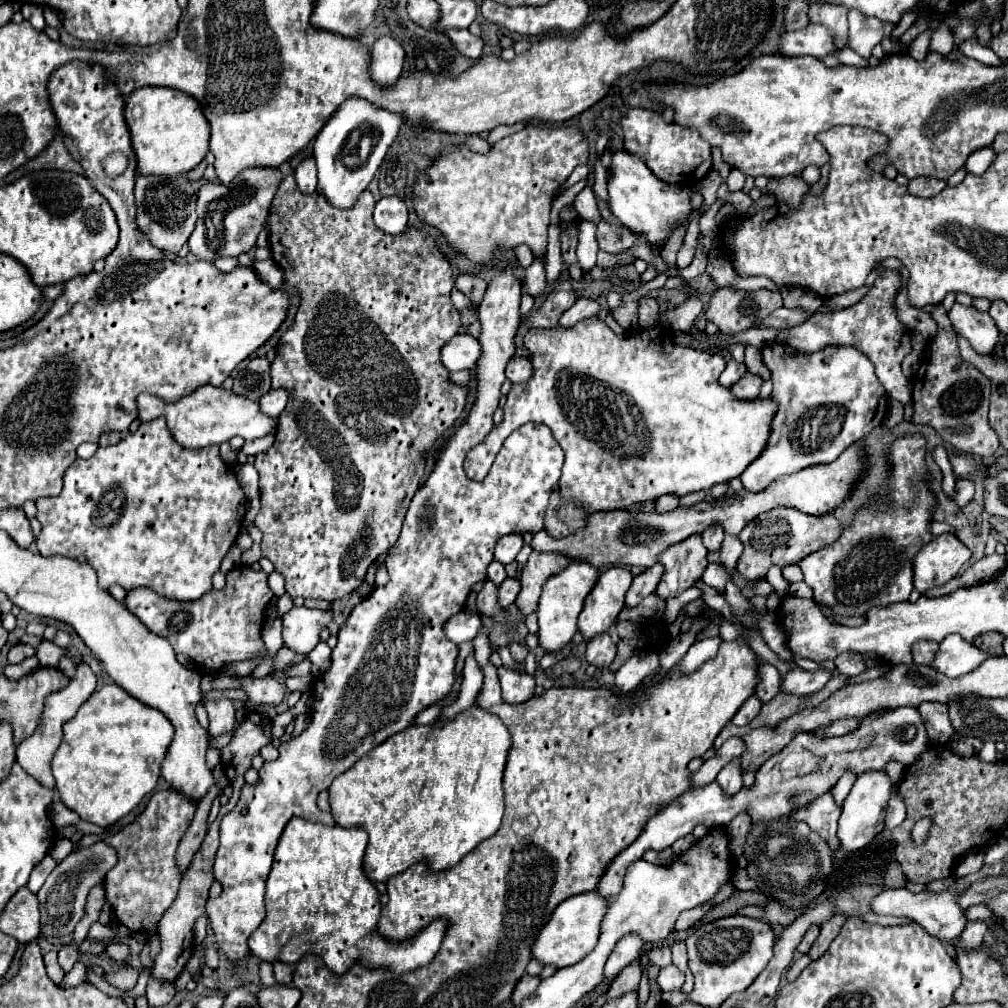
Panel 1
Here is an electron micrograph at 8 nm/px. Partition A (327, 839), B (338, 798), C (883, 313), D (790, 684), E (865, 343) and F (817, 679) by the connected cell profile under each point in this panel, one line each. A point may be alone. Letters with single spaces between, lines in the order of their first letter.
A
B
C E
D F

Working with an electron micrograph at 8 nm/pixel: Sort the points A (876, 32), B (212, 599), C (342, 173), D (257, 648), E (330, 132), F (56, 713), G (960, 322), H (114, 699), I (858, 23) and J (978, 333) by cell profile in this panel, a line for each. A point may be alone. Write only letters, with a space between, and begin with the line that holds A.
A I
B D
C E
F
G J
H

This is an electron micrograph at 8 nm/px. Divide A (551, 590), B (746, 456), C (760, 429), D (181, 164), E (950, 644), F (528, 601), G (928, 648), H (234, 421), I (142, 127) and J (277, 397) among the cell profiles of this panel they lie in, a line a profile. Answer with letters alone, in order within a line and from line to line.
A
B C
D I
E
F
G
H
J

